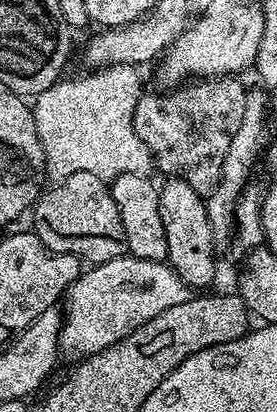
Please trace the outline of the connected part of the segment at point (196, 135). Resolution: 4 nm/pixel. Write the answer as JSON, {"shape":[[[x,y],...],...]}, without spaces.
{"shape":[[[237,75],[193,79],[180,87],[161,91],[165,93],[142,92],[135,107],[133,126],[139,139],[147,143],[154,166],[158,170],[162,169],[166,173],[164,175],[166,178],[191,183],[191,187],[195,187],[195,191],[202,195],[215,191],[223,175],[223,159],[227,159],[231,139],[235,139],[235,131],[239,131],[239,123],[243,123],[243,111],[247,107],[249,93],[241,80],[242,78]]]}

